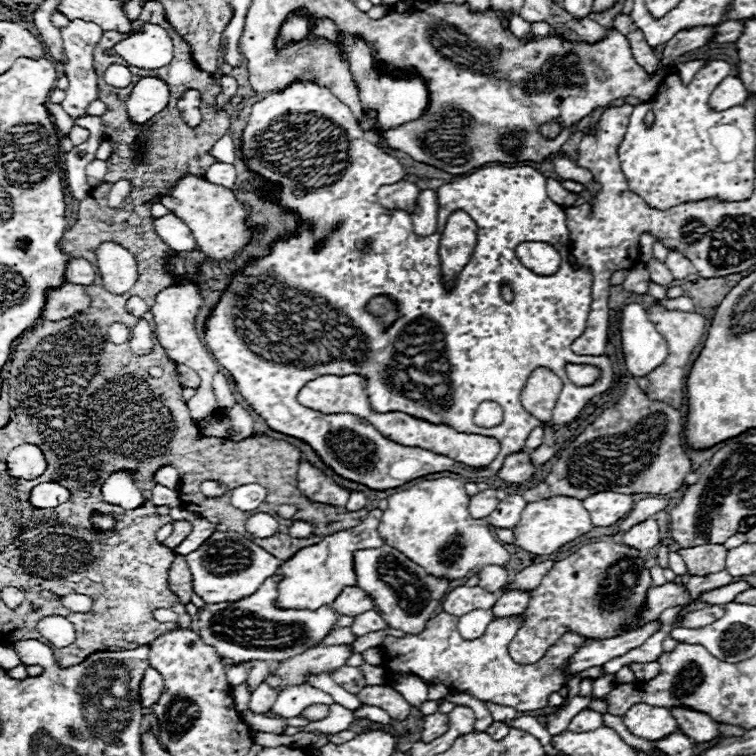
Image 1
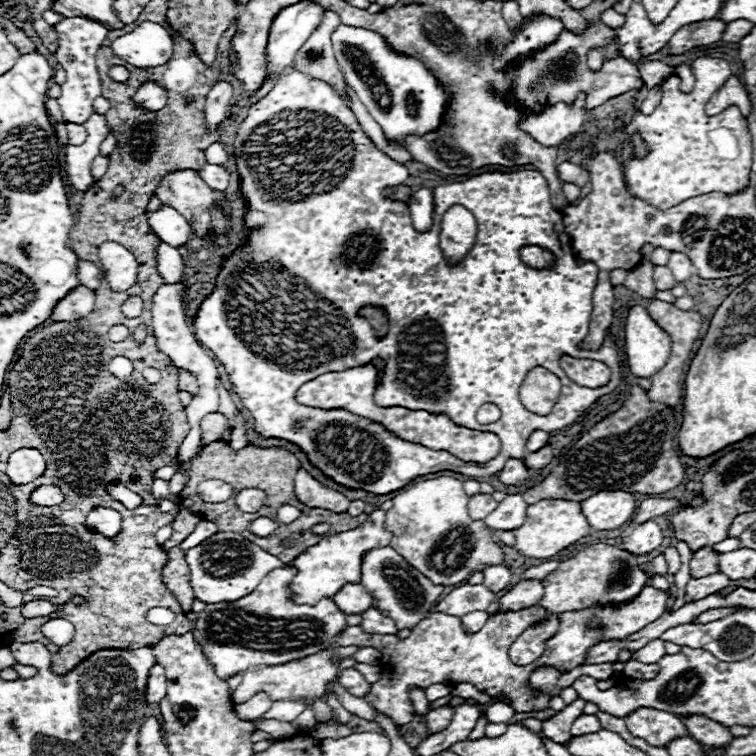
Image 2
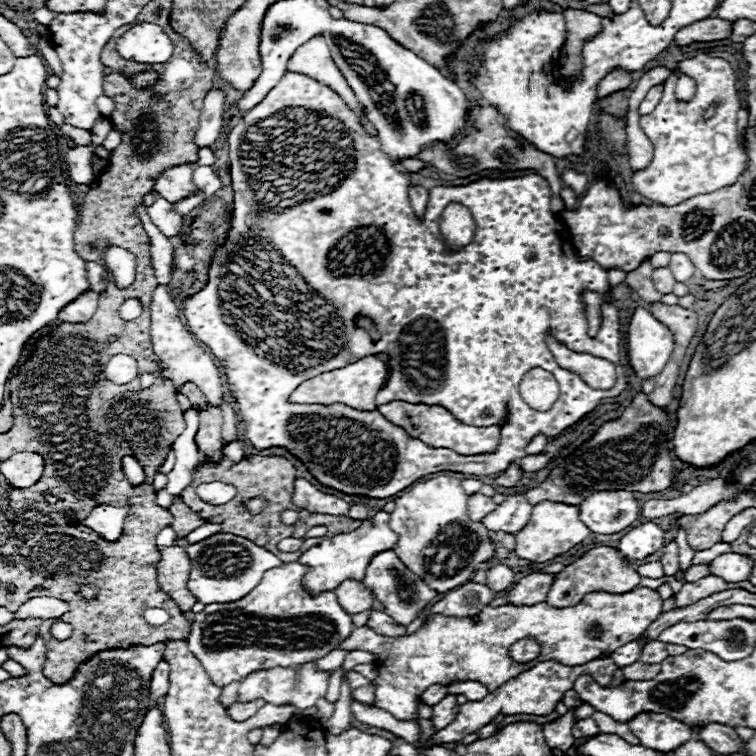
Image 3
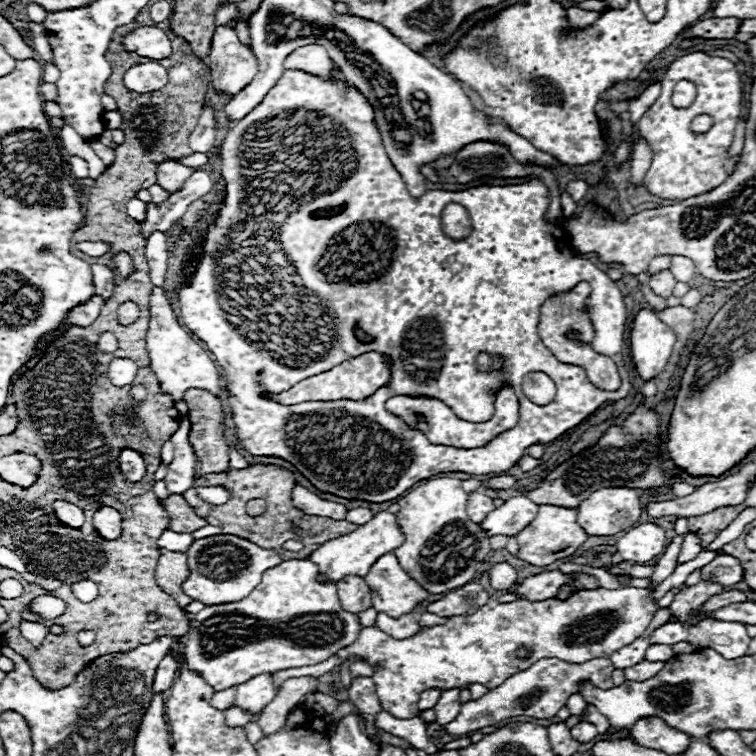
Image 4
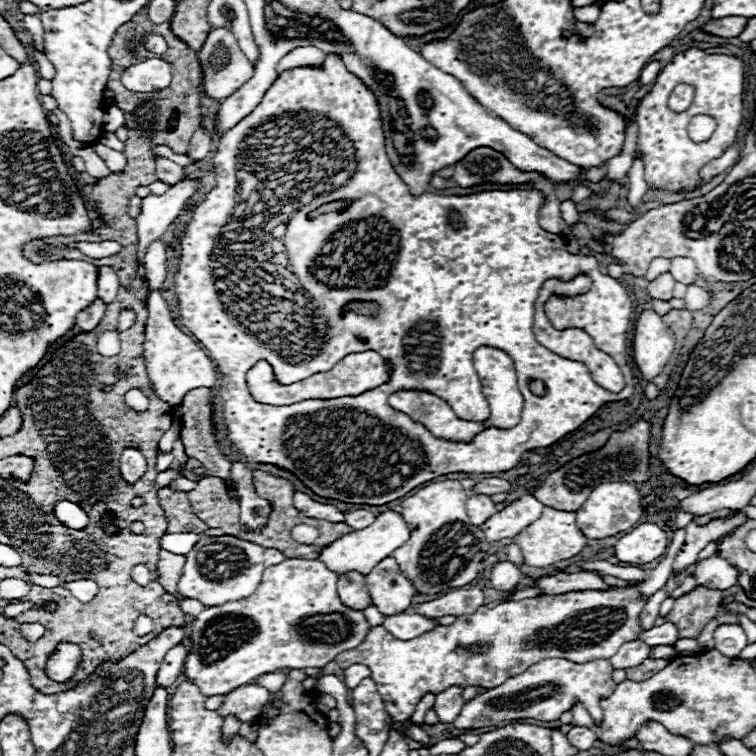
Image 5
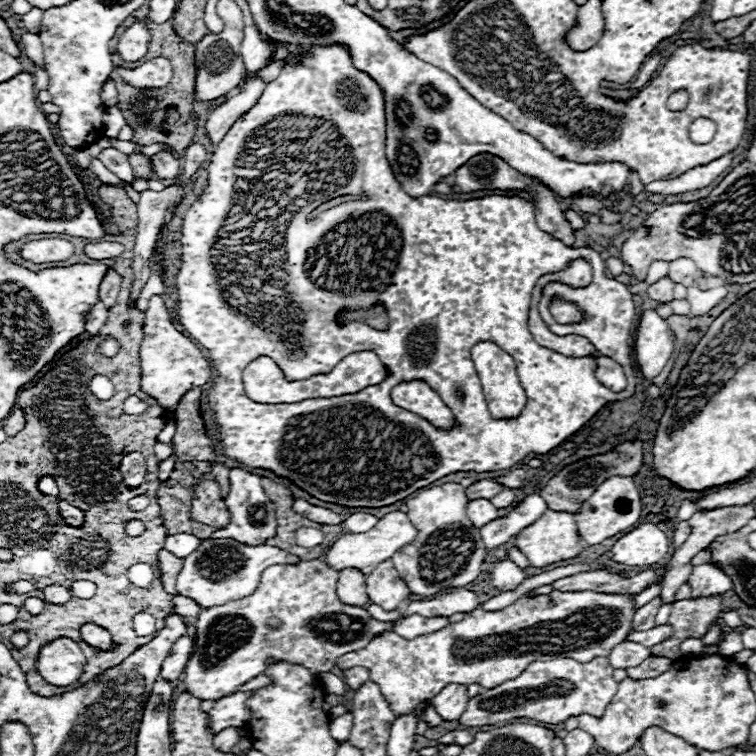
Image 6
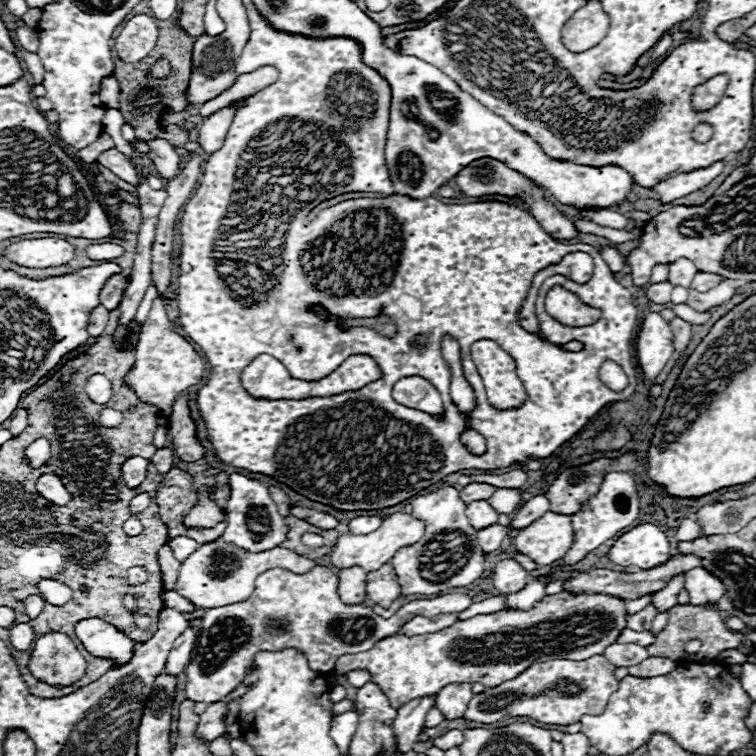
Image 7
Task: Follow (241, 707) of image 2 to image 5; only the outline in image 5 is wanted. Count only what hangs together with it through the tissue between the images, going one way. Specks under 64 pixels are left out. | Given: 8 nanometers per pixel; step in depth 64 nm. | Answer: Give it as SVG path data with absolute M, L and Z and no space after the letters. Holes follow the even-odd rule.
M228 716L228 718L224 720L224 724L222 724L222 740L228 742L228 740L238 732L238 728L240 728L240 722L238 722L234 716Z

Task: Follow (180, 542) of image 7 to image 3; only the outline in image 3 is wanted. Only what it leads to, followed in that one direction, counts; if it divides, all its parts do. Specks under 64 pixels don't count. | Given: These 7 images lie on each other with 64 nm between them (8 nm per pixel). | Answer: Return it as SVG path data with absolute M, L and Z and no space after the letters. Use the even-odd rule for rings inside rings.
M168 526L168 528L164 528L164 530L156 536L156 544L158 544L158 546L186 546L186 544L188 544L188 538L186 538L186 536L184 536L184 538L178 538L176 532Z

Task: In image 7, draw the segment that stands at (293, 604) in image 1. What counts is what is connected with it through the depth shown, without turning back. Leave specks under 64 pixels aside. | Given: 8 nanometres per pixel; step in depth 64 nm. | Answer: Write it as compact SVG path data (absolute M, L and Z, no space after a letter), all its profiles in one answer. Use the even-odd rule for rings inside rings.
M404 512L392 514L392 516L388 516L388 518L382 522L382 526L380 526L376 532L360 534L360 536L354 536L354 534L342 534L342 536L338 538L336 546L334 546L332 552L330 552L332 564L338 566L338 568L362 566L366 572L376 570L376 568L380 568L382 564L390 562L392 556L394 556L394 552L398 552L400 548L410 546L410 544L416 544L416 542L422 538L424 528L426 528L426 524L424 524L422 520L412 518L410 514L404 514Z

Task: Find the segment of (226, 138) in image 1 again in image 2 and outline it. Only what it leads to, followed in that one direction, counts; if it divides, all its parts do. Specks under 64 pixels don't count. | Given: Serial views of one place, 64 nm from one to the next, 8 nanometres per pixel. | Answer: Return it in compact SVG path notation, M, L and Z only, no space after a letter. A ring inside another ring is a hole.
M210 144L204 150L204 156L206 156L206 162L210 164L224 164L228 160L228 152L224 150L224 144Z

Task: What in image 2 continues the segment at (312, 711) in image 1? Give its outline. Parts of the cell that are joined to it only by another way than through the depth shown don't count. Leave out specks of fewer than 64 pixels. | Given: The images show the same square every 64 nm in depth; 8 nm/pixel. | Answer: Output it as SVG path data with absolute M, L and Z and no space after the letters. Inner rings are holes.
M322 700L316 701L314 706L312 706L312 710L314 710L314 714L316 714L316 720L318 720L318 722L326 722L326 720L330 720L330 718L332 718L332 709L326 702L322 702Z

